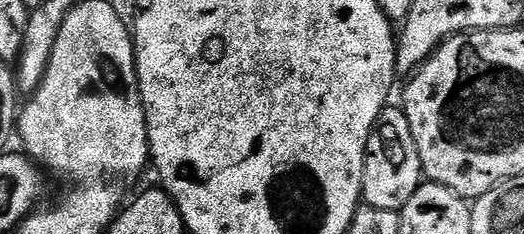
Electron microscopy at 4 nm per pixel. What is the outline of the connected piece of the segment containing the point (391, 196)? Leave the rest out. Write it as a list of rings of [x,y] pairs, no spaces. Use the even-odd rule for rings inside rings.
[[[405,108],[383,109],[368,139],[362,176],[362,201],[377,209],[401,211],[423,181],[420,151],[416,151],[416,139],[412,139],[412,127],[408,127]]]

